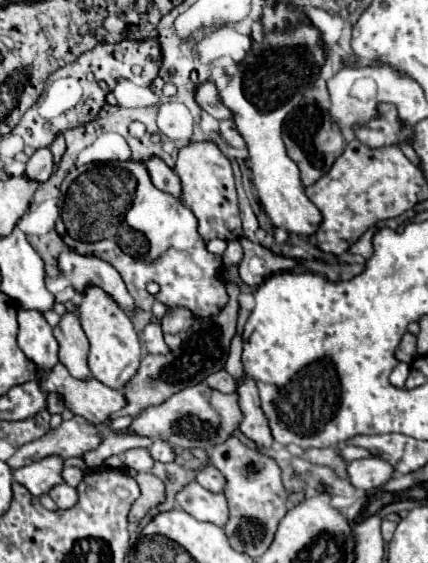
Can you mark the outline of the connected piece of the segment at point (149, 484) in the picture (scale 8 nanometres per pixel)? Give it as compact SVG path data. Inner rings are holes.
M138 472L134 476L134 480L138 482L142 494L132 504L130 514L128 514L128 520L130 522L140 522L144 518L144 514L152 506L156 506L156 504L160 504L164 500L164 484L162 484L160 478L156 478L154 474L148 474L148 472Z

